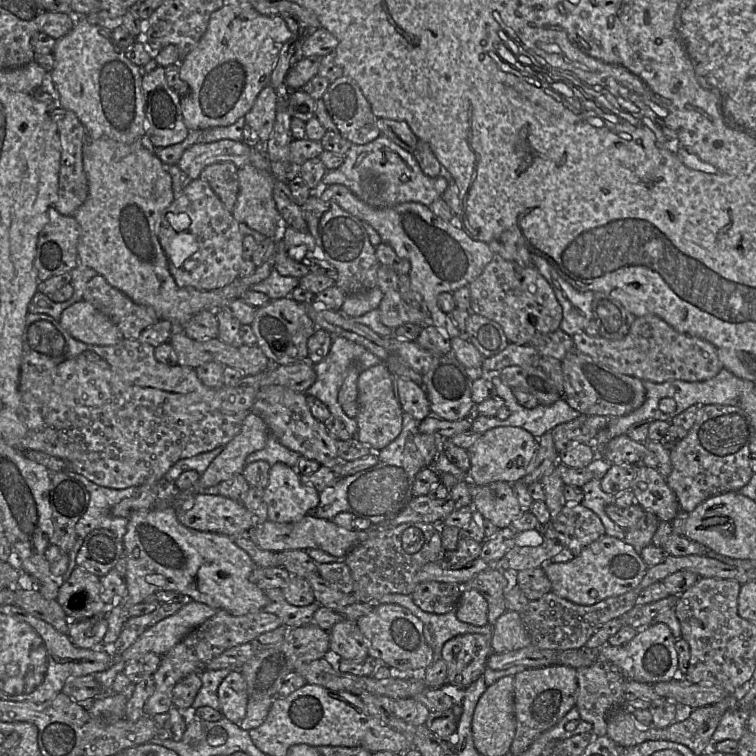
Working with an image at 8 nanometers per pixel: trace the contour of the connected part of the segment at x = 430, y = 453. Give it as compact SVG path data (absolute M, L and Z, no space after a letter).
M403 412L402 430L391 443L376 452L378 462L355 474L341 477L335 484L319 492L318 505L308 510L306 515L333 520L338 513L348 512L352 514L354 518L367 519L374 525L386 524L395 518L414 497L412 487L416 474L426 467L433 466L439 452L441 440L444 440L444 438L435 434L420 433L418 430L419 423L420 421Z

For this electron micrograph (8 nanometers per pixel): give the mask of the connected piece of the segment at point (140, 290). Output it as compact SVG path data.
M87 137L83 146L83 167L88 179L89 193L86 201L76 211L74 217L80 224L78 259L94 269L117 290L137 304L152 307L160 320L170 321L180 330L200 311L215 311L229 302L240 299L251 287L265 280L275 267L275 255L247 277L238 277L224 288L200 291L177 285L168 267L168 260L158 239L158 228L166 209L175 199L172 177L165 164L155 155L147 138L131 144L109 138L92 139Z

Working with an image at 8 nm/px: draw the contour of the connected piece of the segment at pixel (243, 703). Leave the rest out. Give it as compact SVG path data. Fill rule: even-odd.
M233 669L221 682L218 697L223 716L240 726L246 715L248 693L246 681L238 669Z

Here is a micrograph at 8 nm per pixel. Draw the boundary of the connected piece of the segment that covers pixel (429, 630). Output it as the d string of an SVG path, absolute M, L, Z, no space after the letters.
M390 593L377 600L378 604L398 604L407 608L424 625L424 638L432 648L435 660L441 658L444 644L451 638L467 633L480 633L493 636L494 626L487 623L484 626L475 626L460 621L456 610L445 614L428 613L414 604L411 595Z

